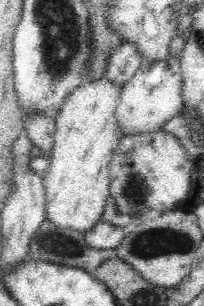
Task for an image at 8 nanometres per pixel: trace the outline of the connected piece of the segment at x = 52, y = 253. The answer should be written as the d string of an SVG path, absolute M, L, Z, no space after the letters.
M43 220L30 239L28 258L50 260L62 266L77 266L93 275L109 255L111 253L107 250L93 249L84 234L57 228Z

